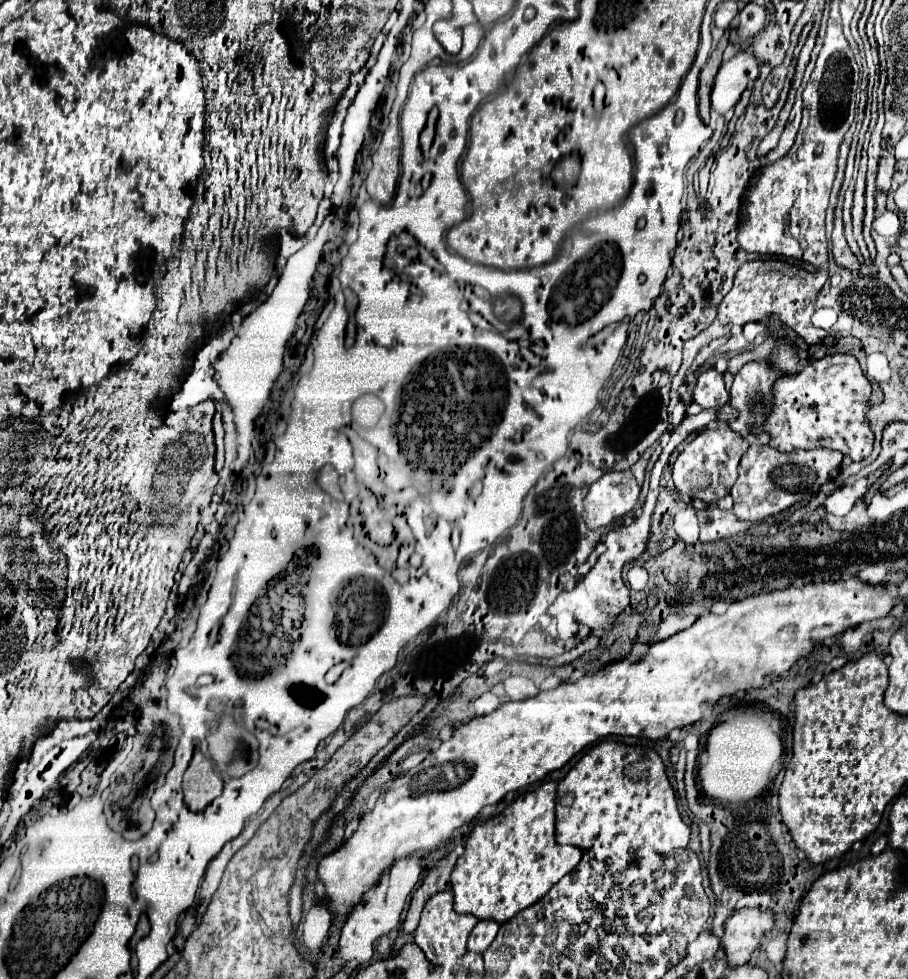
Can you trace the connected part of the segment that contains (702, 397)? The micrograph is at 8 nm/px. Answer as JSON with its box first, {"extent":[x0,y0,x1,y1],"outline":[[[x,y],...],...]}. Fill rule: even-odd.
{"extent":[693,368,729,408],"outline":[[[715,368],[705,370],[693,390],[693,400],[701,406],[701,408],[715,408],[715,406],[723,406],[729,402],[729,394],[725,390],[725,382],[723,382],[723,374],[719,374]]]}

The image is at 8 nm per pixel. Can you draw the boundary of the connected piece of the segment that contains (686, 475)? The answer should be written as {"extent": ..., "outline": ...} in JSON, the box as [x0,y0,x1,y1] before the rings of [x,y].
{"extent":[673,424,749,504],"outline":[[[727,424],[705,428],[695,440],[691,440],[673,464],[673,482],[683,498],[699,498],[707,504],[715,504],[729,494],[731,484],[737,480],[737,466],[741,456],[747,452],[749,442],[733,432]]]}

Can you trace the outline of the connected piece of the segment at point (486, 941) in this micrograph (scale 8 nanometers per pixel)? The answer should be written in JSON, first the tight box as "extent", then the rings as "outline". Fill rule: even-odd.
{"extent":[467,920,499,954],"outline":[[[481,920],[481,922],[477,922],[477,926],[473,928],[473,932],[469,936],[467,950],[483,954],[491,946],[491,942],[495,940],[497,930],[499,930],[499,924],[493,924],[493,920]]]}

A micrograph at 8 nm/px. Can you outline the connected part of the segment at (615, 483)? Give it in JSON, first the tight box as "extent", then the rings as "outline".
{"extent":[583,470,639,530],"outline":[[[623,470],[623,472],[609,472],[605,476],[601,476],[589,490],[589,494],[585,496],[583,500],[583,520],[585,524],[591,528],[591,530],[597,530],[601,526],[607,526],[611,524],[615,518],[627,514],[635,504],[637,504],[637,498],[639,498],[639,484],[633,476],[631,470]]]}

